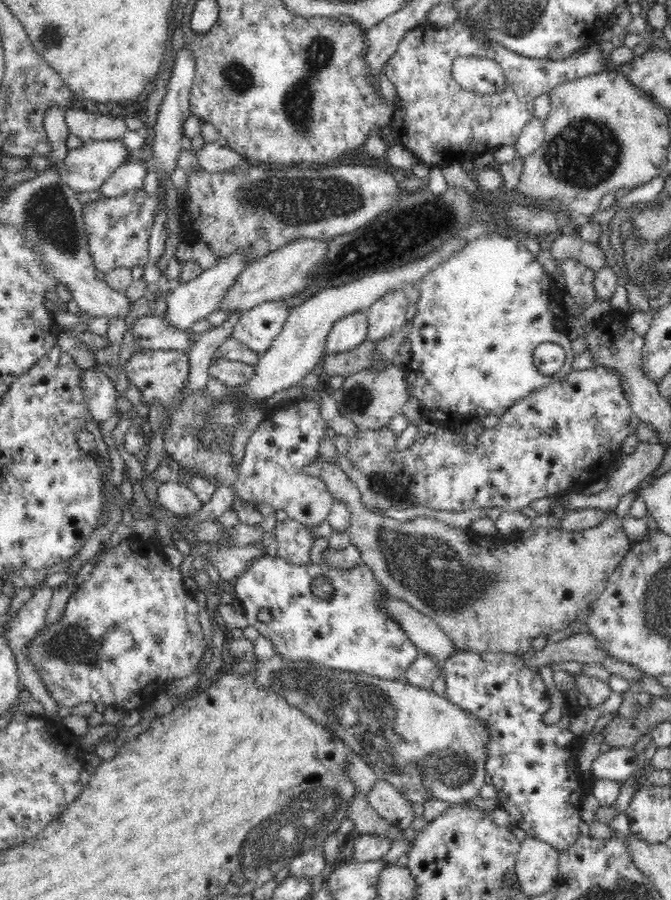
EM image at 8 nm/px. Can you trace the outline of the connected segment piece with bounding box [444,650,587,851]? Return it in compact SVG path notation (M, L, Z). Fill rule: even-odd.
M458 650L445 661L444 670L446 674L445 697L452 704L462 708L462 710L465 710L468 714L479 718L480 722L485 724L486 728L488 728L488 733L490 733L490 744L486 746L485 769L492 777L491 784L496 789L498 800L500 800L499 804L501 804L501 807L506 810L512 818L513 828L522 828L529 836L547 842L557 851L563 851L570 848L577 841L577 838L582 835L579 829L579 824L582 820L578 806L576 806L576 798L582 798L582 792L587 785L583 772L579 767L576 755L577 750L572 752L572 742L574 742L572 738L574 738L574 736L572 736L572 732L570 731L570 717L568 717L568 713L566 713L570 708L572 708L572 711L576 711L576 709L564 702L561 720L556 724L545 724L542 721L542 716L544 716L548 708L552 706L552 702L548 697L548 688L546 688L546 684L544 684L541 678L541 672L528 668L520 658L520 654L513 655L510 653L492 652L491 650L483 653Z

